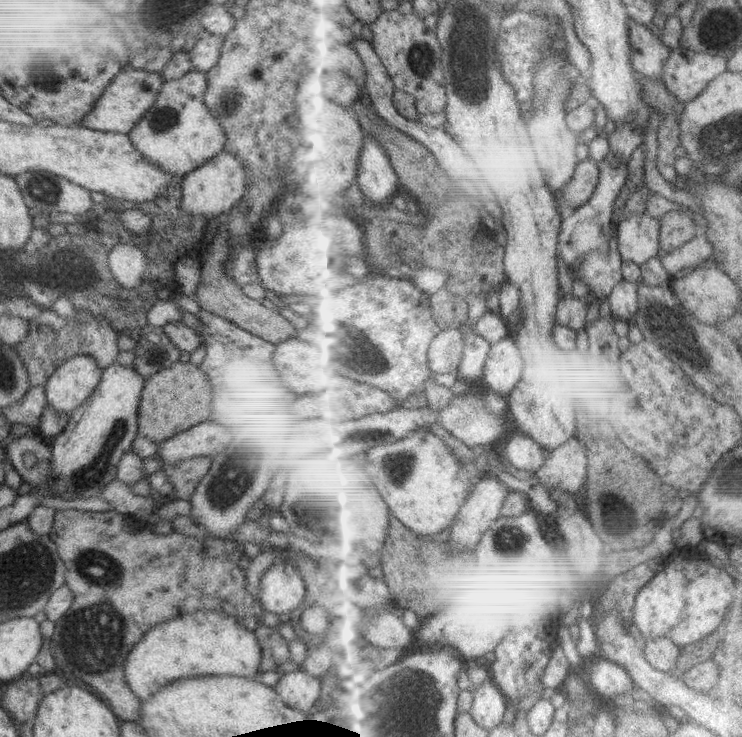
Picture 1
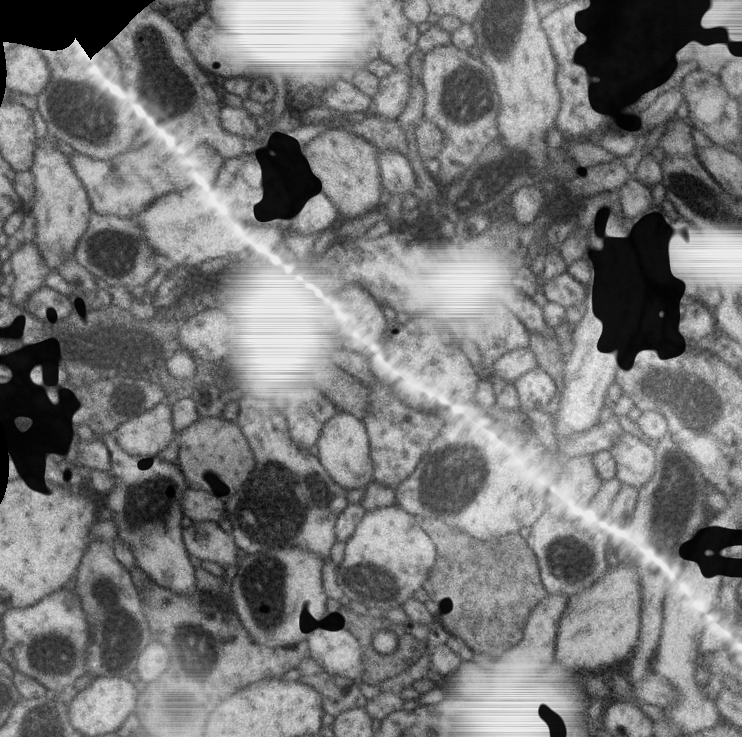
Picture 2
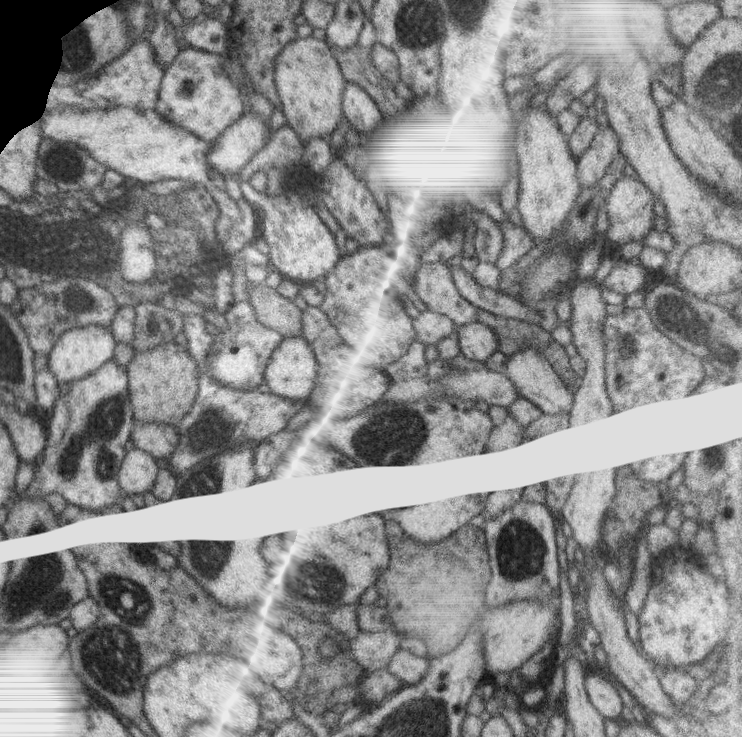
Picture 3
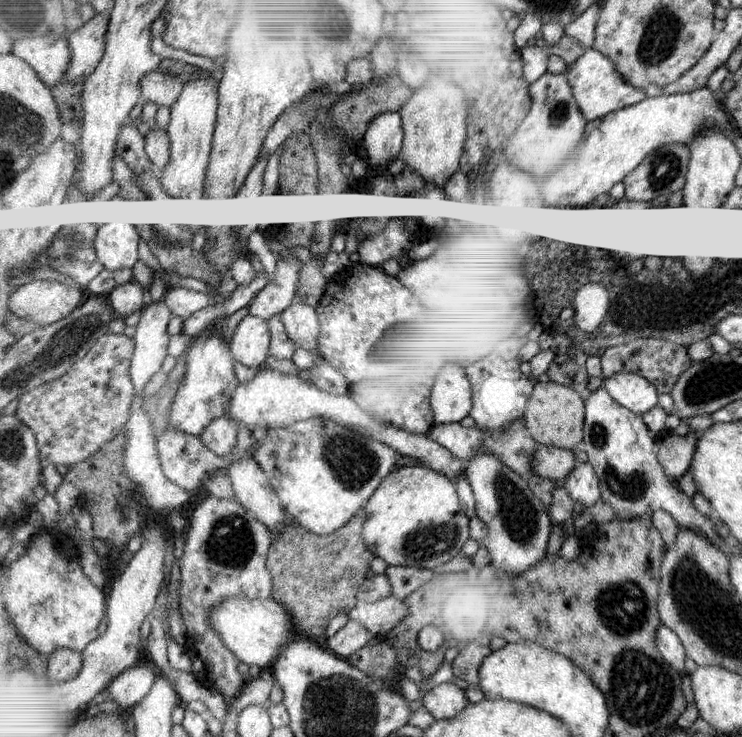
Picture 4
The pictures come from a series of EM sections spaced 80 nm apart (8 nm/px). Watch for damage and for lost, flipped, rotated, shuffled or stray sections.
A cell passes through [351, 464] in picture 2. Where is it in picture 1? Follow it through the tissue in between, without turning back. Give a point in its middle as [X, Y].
[294, 359]

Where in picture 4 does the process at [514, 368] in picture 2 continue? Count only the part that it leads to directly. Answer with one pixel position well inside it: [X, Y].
[303, 323]

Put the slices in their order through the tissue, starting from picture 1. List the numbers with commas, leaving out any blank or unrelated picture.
1, 4, 3, 2

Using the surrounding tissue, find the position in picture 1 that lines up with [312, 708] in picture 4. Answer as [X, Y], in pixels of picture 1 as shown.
[431, 699]

